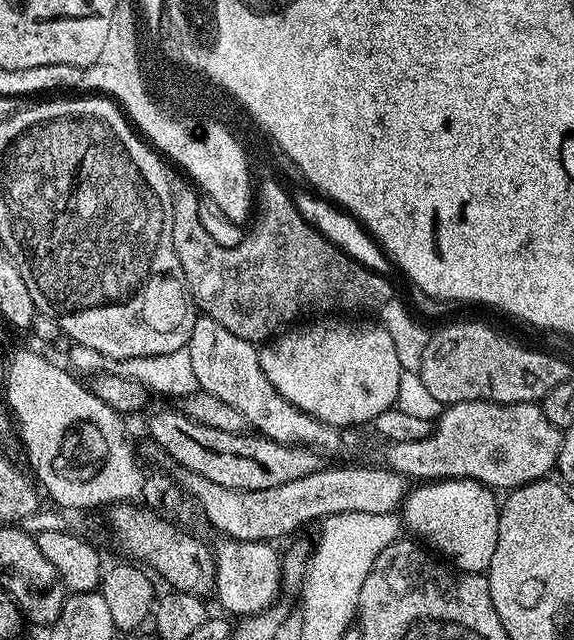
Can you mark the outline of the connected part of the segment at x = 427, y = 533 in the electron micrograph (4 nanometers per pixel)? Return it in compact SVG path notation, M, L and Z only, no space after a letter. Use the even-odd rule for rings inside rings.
M450 478L425 482L416 485L406 495L401 517L408 531L410 528L415 532L430 549L436 547L442 557L451 558L450 563L458 571L481 574L488 571L498 542L500 505L494 496L492 489L477 480Z

